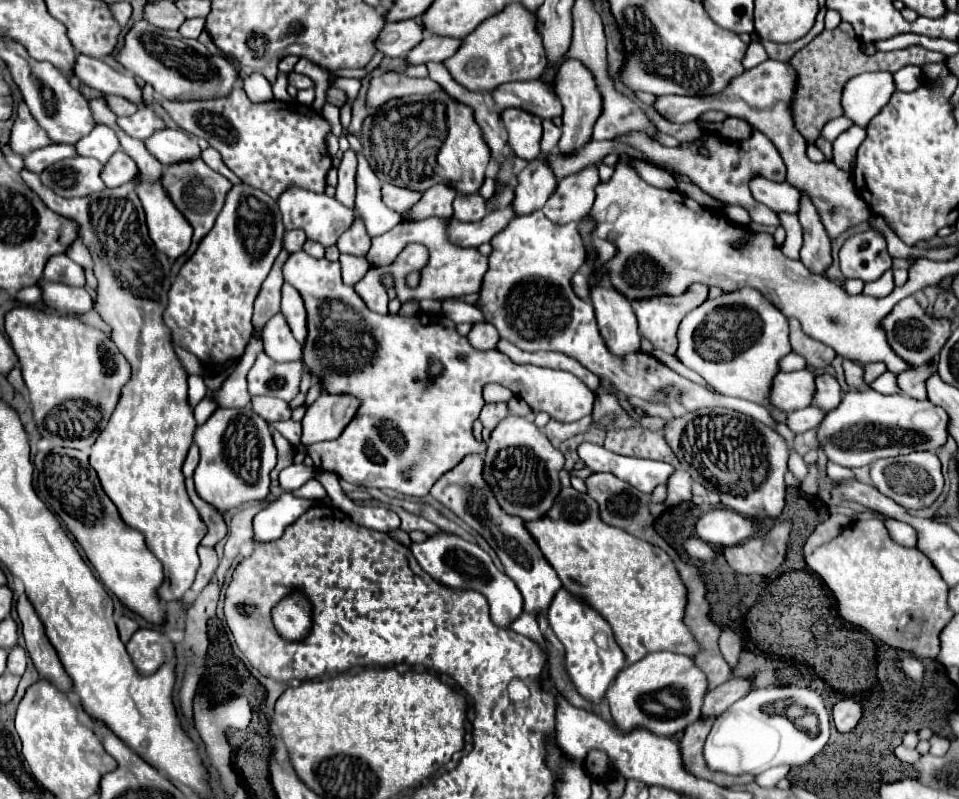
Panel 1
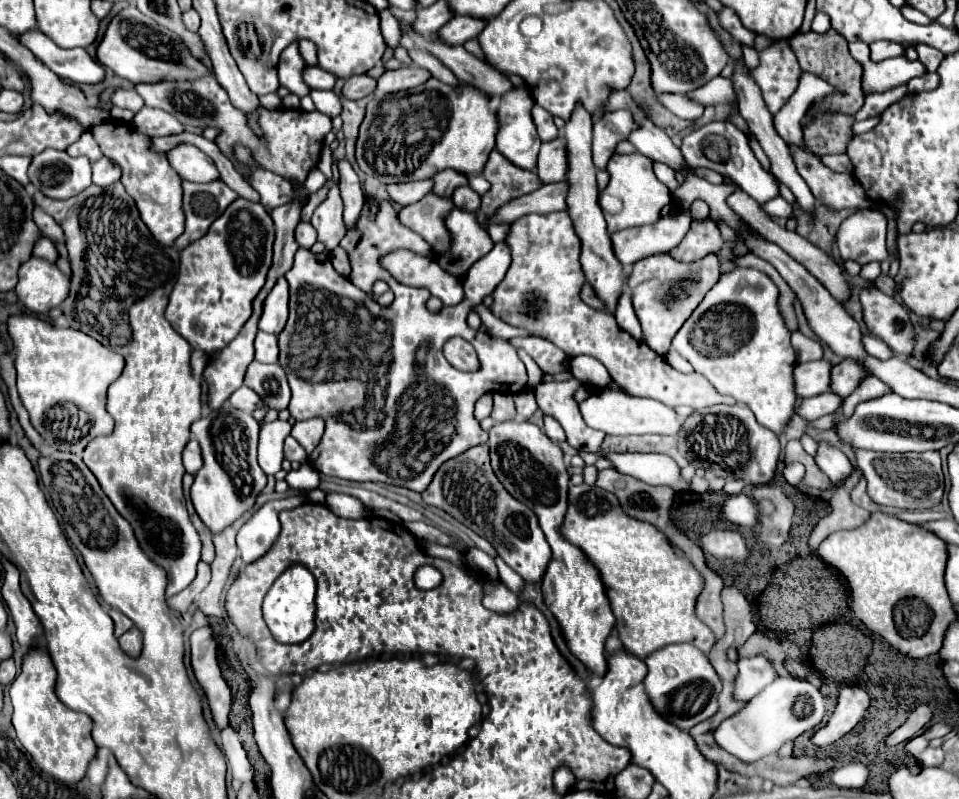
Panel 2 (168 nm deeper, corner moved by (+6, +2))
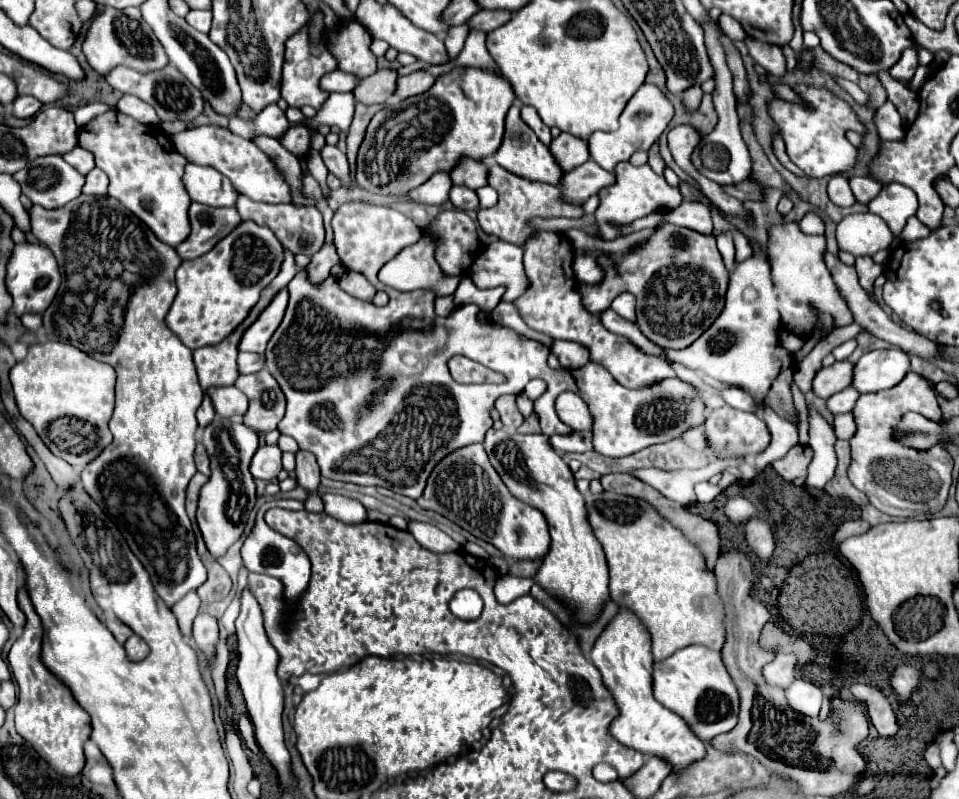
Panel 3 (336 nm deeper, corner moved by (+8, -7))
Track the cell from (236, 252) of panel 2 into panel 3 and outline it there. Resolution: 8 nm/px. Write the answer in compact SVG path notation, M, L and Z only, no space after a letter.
M242 220L210 252L194 260L184 260L176 272L178 294L166 316L168 328L190 350L204 344L220 344L248 316L260 292L274 280L282 264L282 244L274 232L252 220Z

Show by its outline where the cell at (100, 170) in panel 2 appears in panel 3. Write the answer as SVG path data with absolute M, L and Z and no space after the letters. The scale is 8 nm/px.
M94 168L88 176L86 176L86 184L84 184L84 194L92 194L92 196L102 196L108 190L108 176L100 170Z

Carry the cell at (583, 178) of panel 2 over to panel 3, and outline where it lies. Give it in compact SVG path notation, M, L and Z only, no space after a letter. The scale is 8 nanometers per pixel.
M574 256L572 268L574 268L575 278L586 284L600 284L600 280L604 278L604 270L600 268L595 257Z

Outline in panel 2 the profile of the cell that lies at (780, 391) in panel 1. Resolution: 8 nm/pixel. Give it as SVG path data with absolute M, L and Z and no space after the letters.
M826 359L798 363L794 369L796 395L806 399L826 393L826 389L830 389L830 371L832 371L832 363Z

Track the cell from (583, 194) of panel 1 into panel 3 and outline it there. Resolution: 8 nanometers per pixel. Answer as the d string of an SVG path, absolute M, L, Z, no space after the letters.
M642 84L636 94L628 100L626 108L620 114L620 128L616 132L594 132L588 140L590 158L604 170L612 172L614 166L622 160L628 160L636 150L648 152L650 146L660 138L666 130L668 122L674 116L674 108L666 94L662 94L654 84Z

